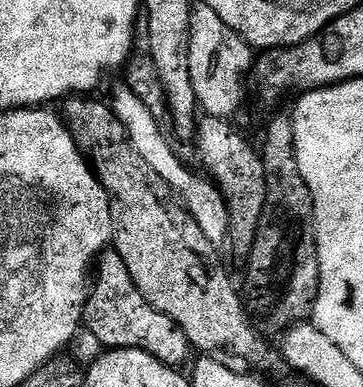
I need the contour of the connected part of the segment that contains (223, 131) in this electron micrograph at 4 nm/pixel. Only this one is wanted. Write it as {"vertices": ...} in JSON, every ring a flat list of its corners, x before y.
{"vertices":[[203,115,196,126,195,139,198,140,198,150,202,156,202,162,208,170,207,175,218,185,222,196,226,200,228,213,233,221,238,219,255,219,261,215,266,202,266,171,264,170,261,153,232,126,230,120,224,120,218,116]]}

